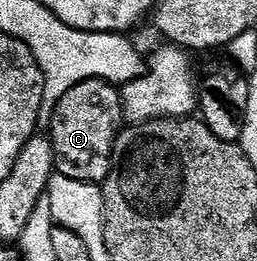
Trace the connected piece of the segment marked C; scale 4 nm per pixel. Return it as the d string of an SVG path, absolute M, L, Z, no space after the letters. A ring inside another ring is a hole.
M105 80L78 82L56 104L50 121L50 139L54 146L55 171L78 182L103 185L112 169L112 151L125 127L120 88Z

